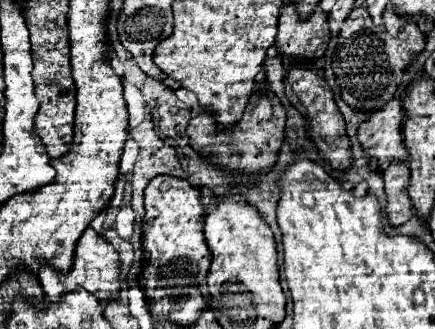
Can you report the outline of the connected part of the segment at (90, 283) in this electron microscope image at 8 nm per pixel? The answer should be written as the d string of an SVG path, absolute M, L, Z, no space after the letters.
M88 228L80 242L76 244L76 258L74 258L74 266L68 274L56 274L56 270L52 268L40 268L38 280L46 292L46 296L50 298L50 302L58 302L64 294L74 292L78 288L94 294L100 302L110 302L110 300L118 300L118 292L120 292L120 256L114 250L114 246L110 242L106 242L102 236L98 236L92 228Z

